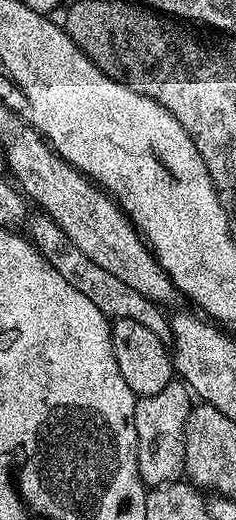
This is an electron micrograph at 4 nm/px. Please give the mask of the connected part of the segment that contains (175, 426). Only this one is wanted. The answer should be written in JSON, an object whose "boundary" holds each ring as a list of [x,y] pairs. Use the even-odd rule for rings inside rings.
{"boundary":[[[176,378],[158,394],[140,396],[135,402],[137,430],[137,470],[148,489],[183,480],[185,466],[185,426],[193,407],[193,393]]]}

